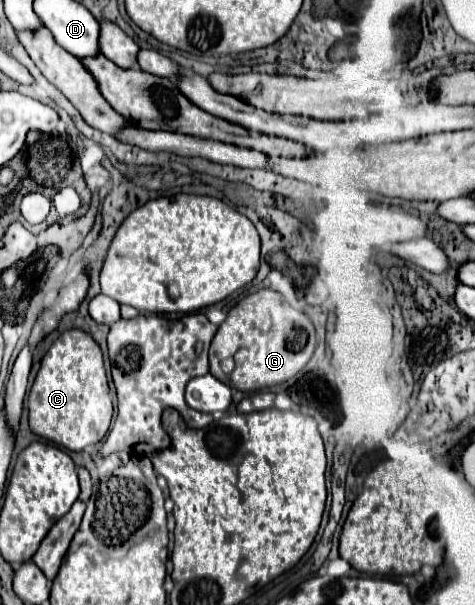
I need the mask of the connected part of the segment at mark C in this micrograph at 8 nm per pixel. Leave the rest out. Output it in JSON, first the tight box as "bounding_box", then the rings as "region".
{"bounding_box":[30,330,112,452],"region":[[[66,330],[42,358],[42,366],[30,390],[30,428],[34,434],[72,452],[98,444],[112,422],[112,400],[96,340],[84,330]]]}

